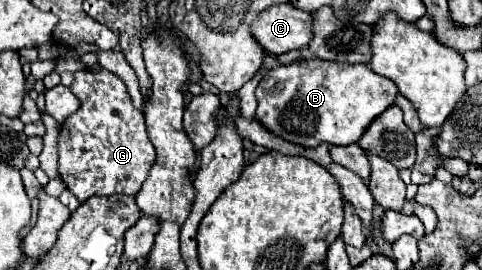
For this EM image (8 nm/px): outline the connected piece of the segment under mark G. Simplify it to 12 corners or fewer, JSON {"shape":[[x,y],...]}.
{"shape":[[106,69],[74,73],[58,169],[80,203],[136,195],[156,159]]}

